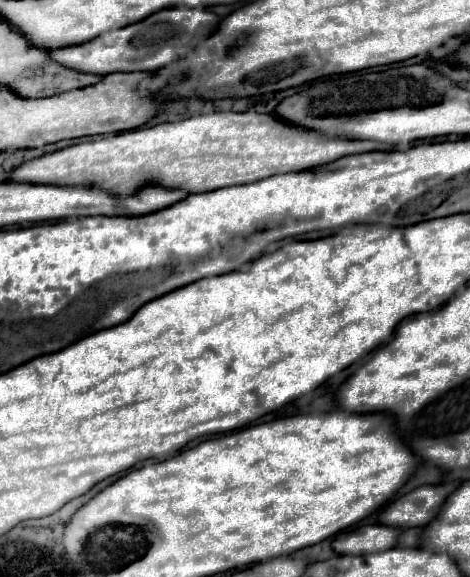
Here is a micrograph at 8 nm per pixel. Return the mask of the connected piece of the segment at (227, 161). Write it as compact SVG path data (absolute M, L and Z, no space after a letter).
M247 111L247 113L211 113L211 115L195 115L189 119L181 119L175 123L161 123L155 127L147 127L147 129L135 129L135 131L127 131L127 133L119 133L119 135L111 135L99 141L87 141L87 143L79 143L79 145L71 145L41 157L35 157L31 161L25 161L23 165L19 165L17 169L13 169L7 177L7 181L15 179L17 183L55 183L55 185L79 185L79 183L95 183L95 187L107 187L107 191L115 191L115 195L131 195L131 191L135 191L135 187L143 187L143 183L163 183L163 187L187 187L187 193L207 193L207 191L215 191L215 189L223 189L223 187L233 187L233 185L245 185L245 183L255 183L261 179L267 179L271 175L279 175L279 173L291 173L291 171L307 171L313 167L319 167L323 163L331 163L335 159L347 157L347 155L355 155L355 153L367 153L367 151L391 151L395 147L391 147L389 143L375 143L375 141L367 141L367 143L359 143L357 139L323 139L323 135L319 135L319 131L299 131L297 127L287 127L287 123L279 123L279 119L275 119L275 115L269 113L255 113L255 111Z

